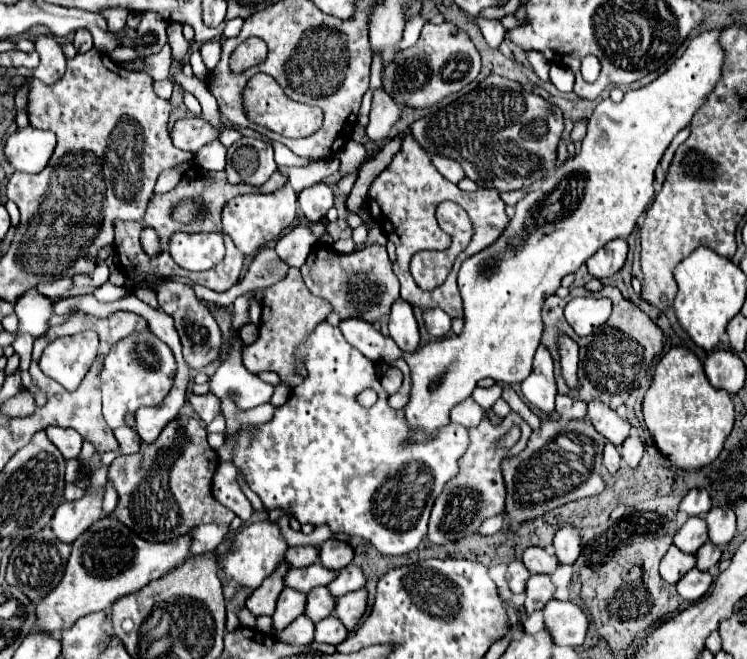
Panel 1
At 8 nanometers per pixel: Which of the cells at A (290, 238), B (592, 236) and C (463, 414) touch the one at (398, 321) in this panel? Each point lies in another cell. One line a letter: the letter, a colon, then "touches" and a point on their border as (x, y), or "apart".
A: apart
B: touches (400, 348)
C: apart

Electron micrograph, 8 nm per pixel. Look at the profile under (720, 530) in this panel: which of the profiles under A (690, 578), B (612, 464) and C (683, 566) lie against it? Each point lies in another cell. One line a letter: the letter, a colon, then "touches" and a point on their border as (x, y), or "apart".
A: apart
B: apart
C: apart

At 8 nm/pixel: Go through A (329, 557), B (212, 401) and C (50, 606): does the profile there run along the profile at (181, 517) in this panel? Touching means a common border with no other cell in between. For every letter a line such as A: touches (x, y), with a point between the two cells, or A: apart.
A: apart
B: touches (200, 420)
C: touches (143, 537)

